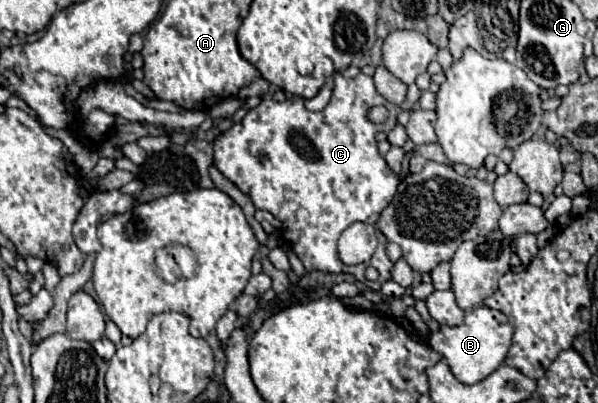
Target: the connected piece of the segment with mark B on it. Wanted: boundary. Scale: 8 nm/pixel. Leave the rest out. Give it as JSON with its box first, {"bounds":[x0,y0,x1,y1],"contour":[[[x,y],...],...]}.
{"bounds":[426,307,514,385],"contour":[[[476,307],[464,315],[464,323],[458,327],[440,327],[436,333],[426,335],[430,347],[442,355],[442,359],[452,369],[454,377],[460,383],[472,385],[488,377],[492,371],[496,371],[512,345],[514,325],[502,315],[502,311],[494,311],[490,307]]]}

